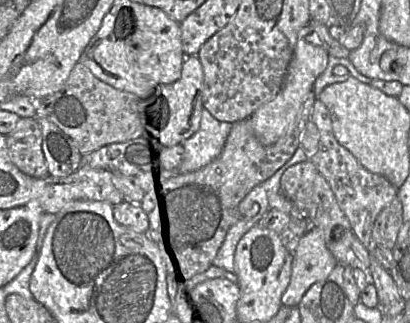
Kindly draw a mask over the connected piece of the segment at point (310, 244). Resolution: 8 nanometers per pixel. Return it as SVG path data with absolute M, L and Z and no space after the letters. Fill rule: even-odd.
M310 225L292 254L291 278L281 298L282 306L297 307L308 289L326 279L337 264L326 246L323 231Z

